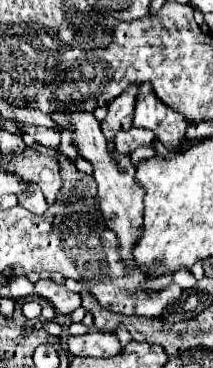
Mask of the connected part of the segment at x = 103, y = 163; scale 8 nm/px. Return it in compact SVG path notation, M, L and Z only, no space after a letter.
M58 112L52 116L52 120L58 124L58 130L72 130L74 142L78 146L78 152L82 158L92 162L94 166L94 180L98 184L98 196L100 196L100 212L102 218L106 218L106 224L110 230L116 232L120 240L120 258L128 270L136 268L132 248L134 242L142 234L142 213L144 189L135 181L136 169L130 160L130 154L118 154L116 151L108 152L107 140L102 133L100 123L94 118L92 112L76 112L76 114L64 114Z

